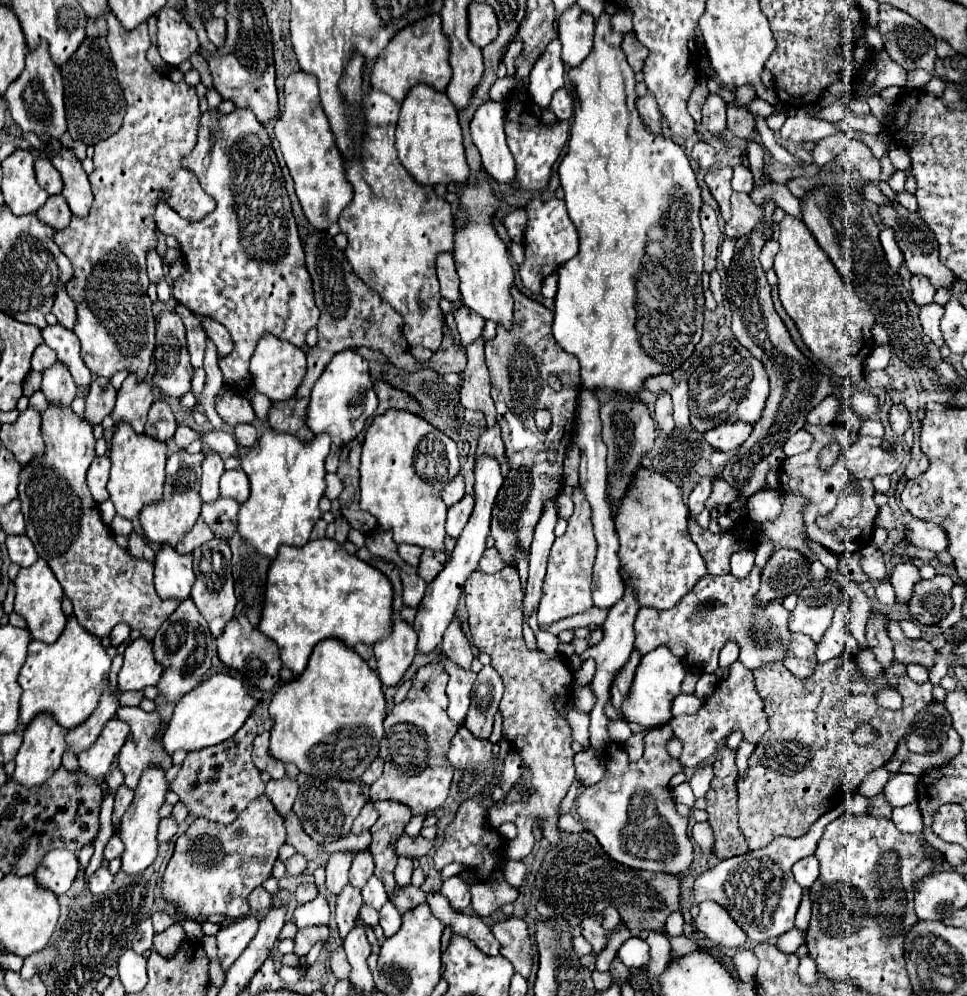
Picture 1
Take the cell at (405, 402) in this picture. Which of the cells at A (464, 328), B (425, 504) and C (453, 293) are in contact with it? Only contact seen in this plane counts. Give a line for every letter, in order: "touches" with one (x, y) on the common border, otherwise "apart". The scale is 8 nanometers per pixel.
A: apart
B: touches (397, 409)
C: apart

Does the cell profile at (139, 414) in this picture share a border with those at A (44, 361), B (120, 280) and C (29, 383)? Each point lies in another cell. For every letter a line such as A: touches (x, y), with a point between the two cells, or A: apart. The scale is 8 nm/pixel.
A: apart
B: touches (136, 376)
C: apart

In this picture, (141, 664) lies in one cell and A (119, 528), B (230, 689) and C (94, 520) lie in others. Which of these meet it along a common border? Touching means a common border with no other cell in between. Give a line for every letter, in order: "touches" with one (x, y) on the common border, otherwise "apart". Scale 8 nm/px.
A: apart
B: apart
C: touches (146, 639)

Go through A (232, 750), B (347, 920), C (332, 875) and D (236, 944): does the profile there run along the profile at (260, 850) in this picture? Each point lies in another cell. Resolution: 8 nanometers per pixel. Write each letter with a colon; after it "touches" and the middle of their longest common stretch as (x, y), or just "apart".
A: touches (236, 817)
B: apart
C: apart
D: touches (240, 917)

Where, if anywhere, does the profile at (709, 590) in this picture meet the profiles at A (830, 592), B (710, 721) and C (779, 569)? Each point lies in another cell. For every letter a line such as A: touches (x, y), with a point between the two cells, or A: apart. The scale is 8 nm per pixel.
A: touches (787, 623)
B: touches (745, 666)
C: touches (757, 592)

